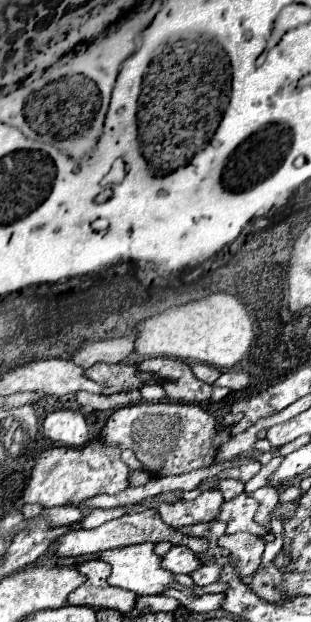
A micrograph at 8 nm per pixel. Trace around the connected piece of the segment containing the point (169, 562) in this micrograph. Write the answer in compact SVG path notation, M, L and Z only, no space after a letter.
M182 545L180 547L172 547L166 555L164 555L164 561L162 561L164 569L172 571L172 573L184 573L184 575L190 575L194 571L198 571L202 567L202 561L196 557L196 553L192 553L190 549L184 549Z

